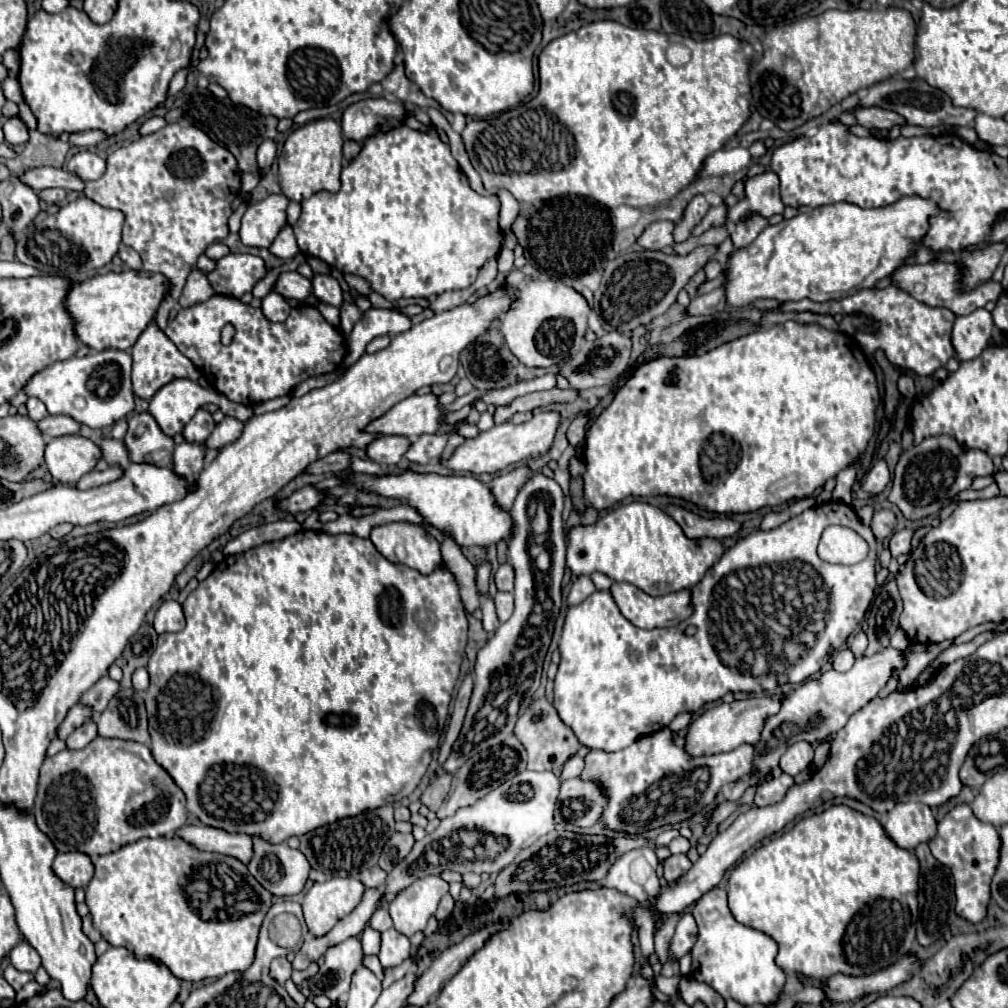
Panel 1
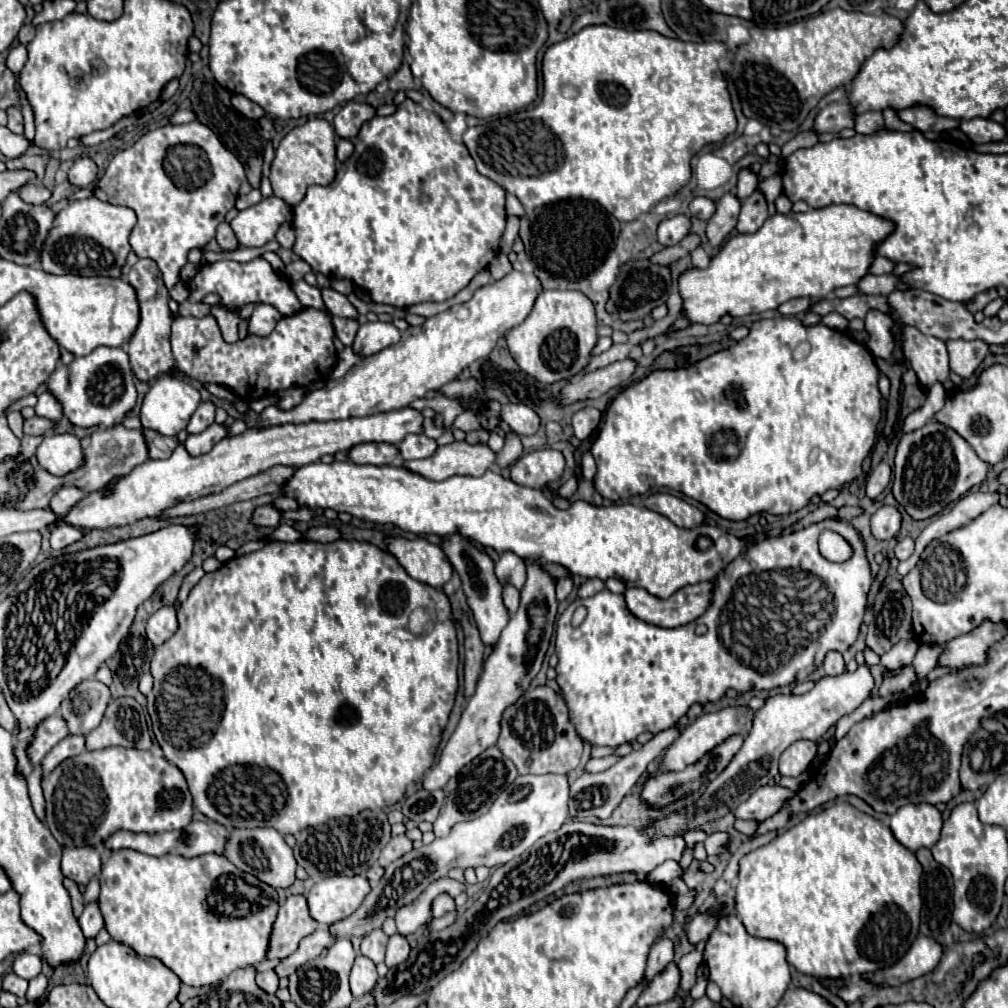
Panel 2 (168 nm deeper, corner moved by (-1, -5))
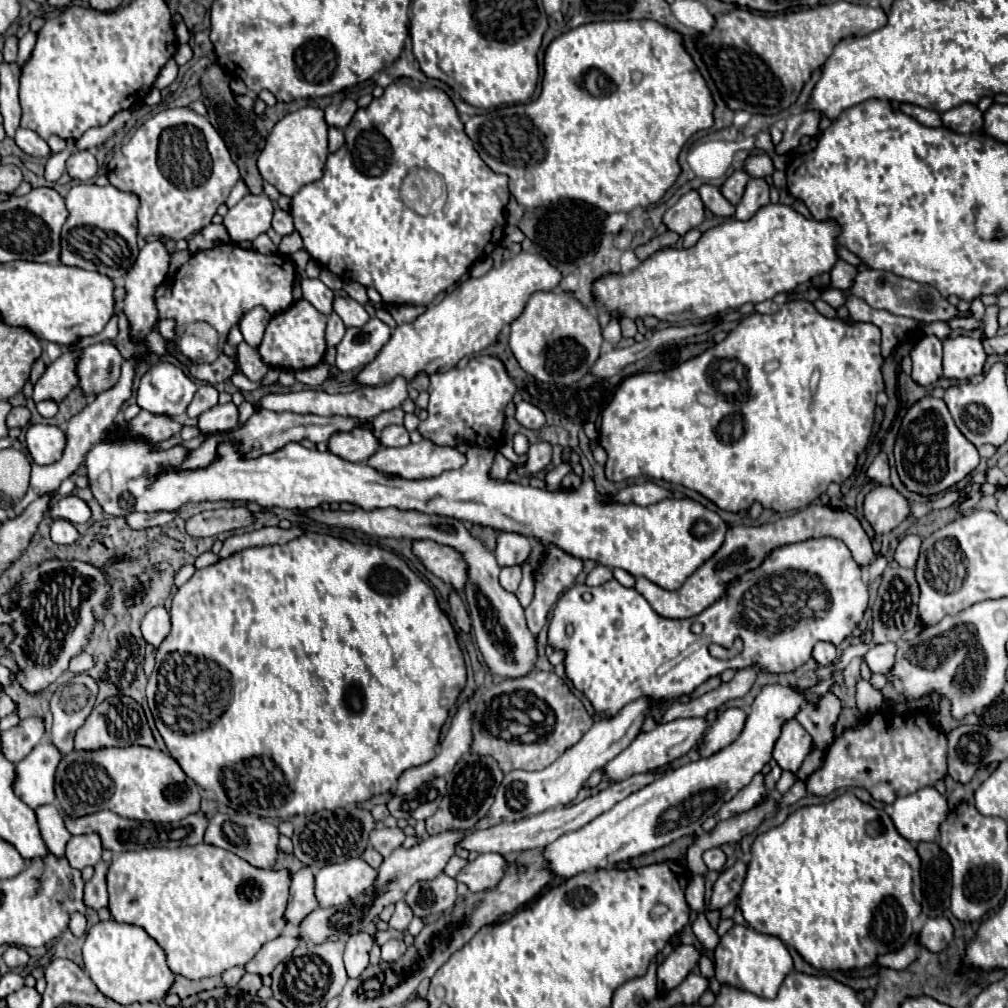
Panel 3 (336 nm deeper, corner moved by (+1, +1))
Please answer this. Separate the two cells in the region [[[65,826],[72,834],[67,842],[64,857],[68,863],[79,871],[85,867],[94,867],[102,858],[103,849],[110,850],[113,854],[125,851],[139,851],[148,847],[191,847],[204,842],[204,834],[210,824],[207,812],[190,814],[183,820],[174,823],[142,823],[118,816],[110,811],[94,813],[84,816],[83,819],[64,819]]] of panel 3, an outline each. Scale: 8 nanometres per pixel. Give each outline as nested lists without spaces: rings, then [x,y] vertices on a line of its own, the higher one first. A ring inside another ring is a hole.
[[[110,811],[94,813],[84,816],[83,819],[64,819],[65,826],[72,835],[96,833],[100,837],[102,848],[110,850],[113,854],[125,851],[139,851],[148,847],[191,847],[204,842],[204,834],[210,824],[207,812],[190,814],[183,820],[174,823],[142,823],[118,816]]]
[[[93,834],[72,835],[67,842],[64,857],[68,863],[79,871],[85,867],[94,867],[103,854],[100,837]]]

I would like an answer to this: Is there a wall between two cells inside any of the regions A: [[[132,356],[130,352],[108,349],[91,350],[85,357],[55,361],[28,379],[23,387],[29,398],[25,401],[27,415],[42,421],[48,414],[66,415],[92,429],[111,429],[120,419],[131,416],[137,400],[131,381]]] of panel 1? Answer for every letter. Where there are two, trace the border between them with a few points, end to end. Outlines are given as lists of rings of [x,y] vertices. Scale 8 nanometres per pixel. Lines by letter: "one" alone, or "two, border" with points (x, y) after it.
A: two, border (28, 397), (34, 396), (37, 398), (48, 413)

